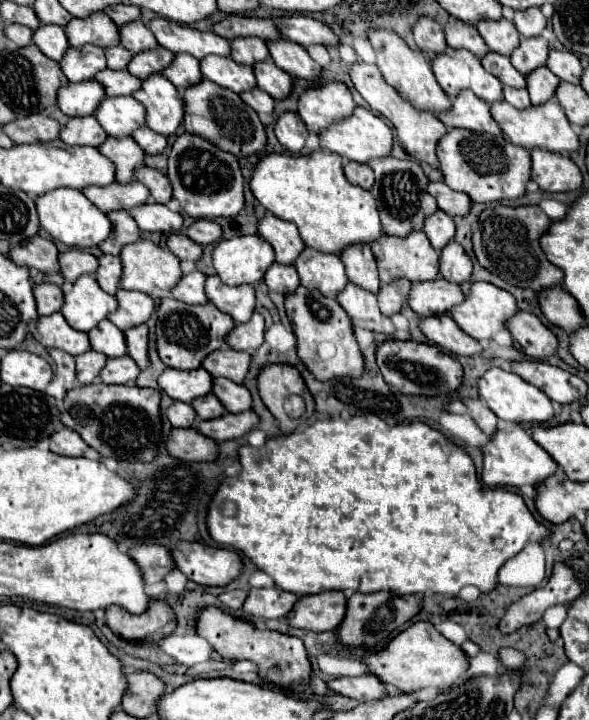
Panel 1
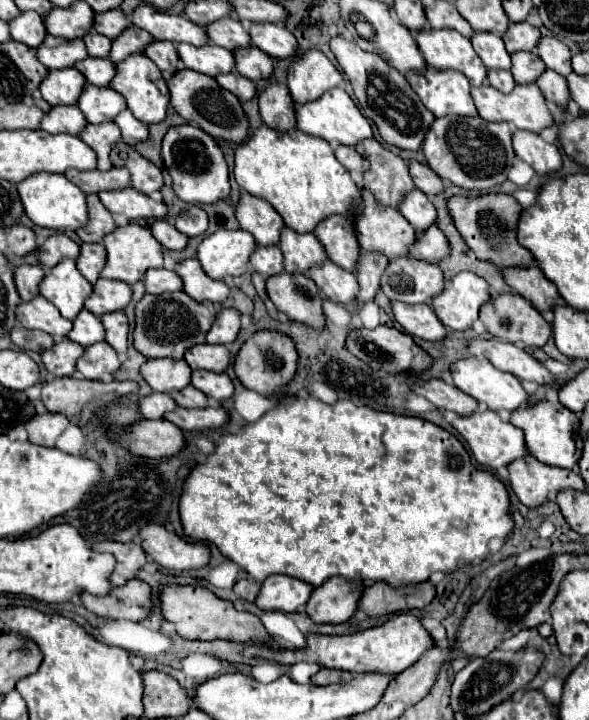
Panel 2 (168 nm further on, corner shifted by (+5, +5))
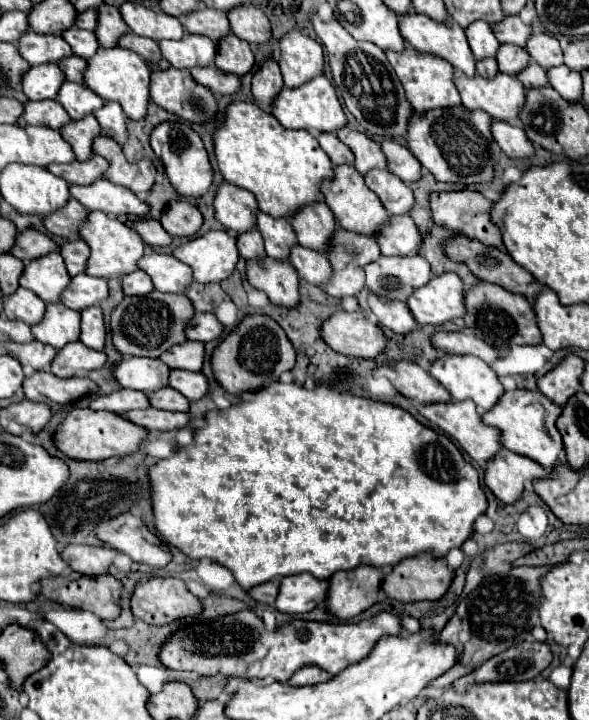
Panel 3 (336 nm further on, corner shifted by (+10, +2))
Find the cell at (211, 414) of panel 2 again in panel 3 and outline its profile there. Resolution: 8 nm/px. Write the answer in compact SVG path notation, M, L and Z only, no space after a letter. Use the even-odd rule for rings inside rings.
M140 409L140 411L126 411L124 419L130 423L136 423L146 429L158 429L158 431L172 431L172 429L182 429L188 425L190 417L188 413L172 413L172 411L162 411L162 409Z

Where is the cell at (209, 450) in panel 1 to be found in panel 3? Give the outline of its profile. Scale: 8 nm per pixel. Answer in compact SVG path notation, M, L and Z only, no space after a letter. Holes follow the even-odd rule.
M70 409L66 419L56 427L56 431L52 433L54 445L72 459L80 459L80 461L102 461L108 457L122 457L122 455L130 455L136 453L142 445L146 437L146 429L138 427L134 423L128 423L126 419L122 419L116 413L108 413L108 411L92 411L92 409Z

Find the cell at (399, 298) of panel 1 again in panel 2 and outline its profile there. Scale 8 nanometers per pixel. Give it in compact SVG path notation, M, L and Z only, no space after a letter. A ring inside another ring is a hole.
M361 252L359 264L357 264L357 280L361 284L361 292L357 294L357 302L373 302L375 294L381 290L381 276L387 268L389 260L383 254L373 252Z

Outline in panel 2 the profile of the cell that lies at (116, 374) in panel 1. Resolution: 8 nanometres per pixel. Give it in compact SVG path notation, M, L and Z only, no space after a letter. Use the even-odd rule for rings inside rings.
M97 342L89 348L85 348L85 354L81 360L77 360L77 370L83 378L99 380L103 374L115 374L121 366L121 360L113 348L105 342Z

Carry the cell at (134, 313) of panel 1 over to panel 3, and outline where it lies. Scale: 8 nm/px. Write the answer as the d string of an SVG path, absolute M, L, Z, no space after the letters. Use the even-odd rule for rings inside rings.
M80 273L72 277L70 285L60 295L60 301L74 311L82 311L86 307L100 305L100 301L106 297L108 297L106 279L90 277L88 273Z

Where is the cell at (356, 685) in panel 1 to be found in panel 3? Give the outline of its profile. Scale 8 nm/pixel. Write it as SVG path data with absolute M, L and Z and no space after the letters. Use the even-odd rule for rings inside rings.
M306 665L306 667L300 667L290 679L288 683L290 685L316 685L316 683L324 683L328 681L332 675L328 675L326 671L322 671L320 667L316 665Z

